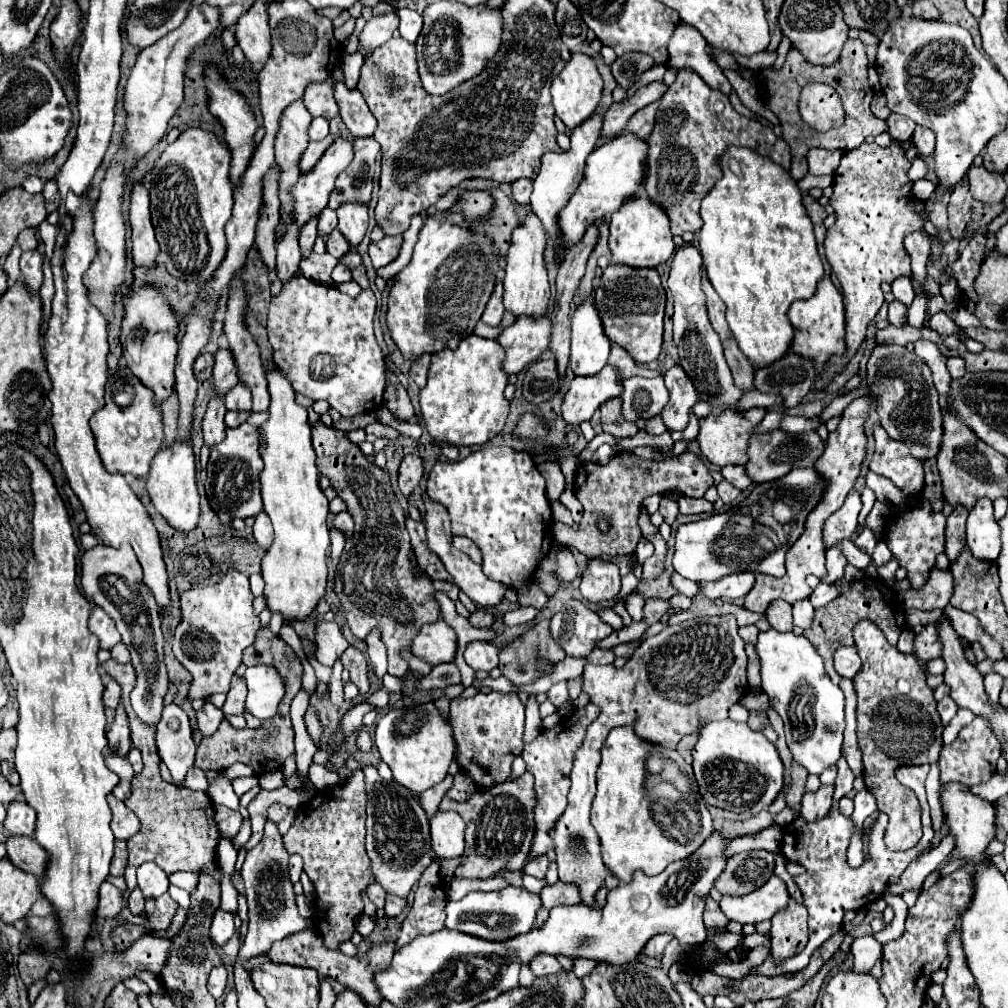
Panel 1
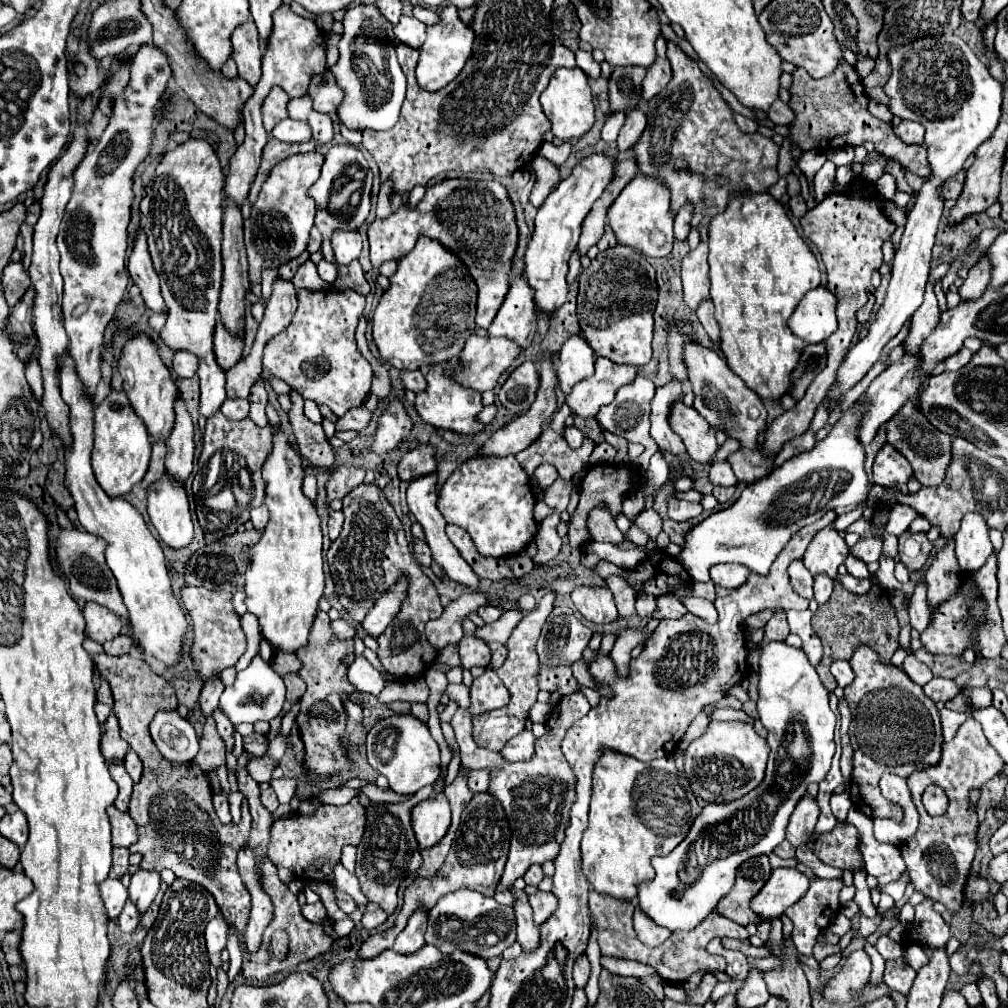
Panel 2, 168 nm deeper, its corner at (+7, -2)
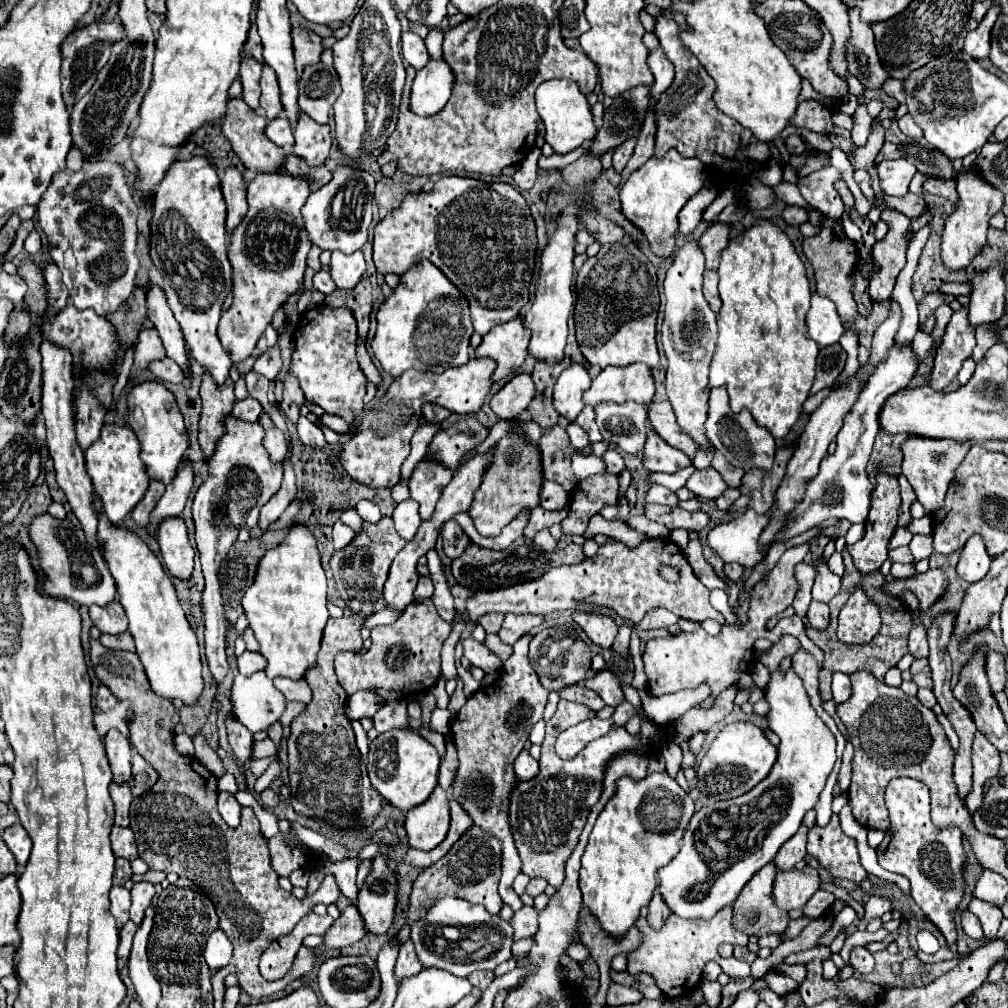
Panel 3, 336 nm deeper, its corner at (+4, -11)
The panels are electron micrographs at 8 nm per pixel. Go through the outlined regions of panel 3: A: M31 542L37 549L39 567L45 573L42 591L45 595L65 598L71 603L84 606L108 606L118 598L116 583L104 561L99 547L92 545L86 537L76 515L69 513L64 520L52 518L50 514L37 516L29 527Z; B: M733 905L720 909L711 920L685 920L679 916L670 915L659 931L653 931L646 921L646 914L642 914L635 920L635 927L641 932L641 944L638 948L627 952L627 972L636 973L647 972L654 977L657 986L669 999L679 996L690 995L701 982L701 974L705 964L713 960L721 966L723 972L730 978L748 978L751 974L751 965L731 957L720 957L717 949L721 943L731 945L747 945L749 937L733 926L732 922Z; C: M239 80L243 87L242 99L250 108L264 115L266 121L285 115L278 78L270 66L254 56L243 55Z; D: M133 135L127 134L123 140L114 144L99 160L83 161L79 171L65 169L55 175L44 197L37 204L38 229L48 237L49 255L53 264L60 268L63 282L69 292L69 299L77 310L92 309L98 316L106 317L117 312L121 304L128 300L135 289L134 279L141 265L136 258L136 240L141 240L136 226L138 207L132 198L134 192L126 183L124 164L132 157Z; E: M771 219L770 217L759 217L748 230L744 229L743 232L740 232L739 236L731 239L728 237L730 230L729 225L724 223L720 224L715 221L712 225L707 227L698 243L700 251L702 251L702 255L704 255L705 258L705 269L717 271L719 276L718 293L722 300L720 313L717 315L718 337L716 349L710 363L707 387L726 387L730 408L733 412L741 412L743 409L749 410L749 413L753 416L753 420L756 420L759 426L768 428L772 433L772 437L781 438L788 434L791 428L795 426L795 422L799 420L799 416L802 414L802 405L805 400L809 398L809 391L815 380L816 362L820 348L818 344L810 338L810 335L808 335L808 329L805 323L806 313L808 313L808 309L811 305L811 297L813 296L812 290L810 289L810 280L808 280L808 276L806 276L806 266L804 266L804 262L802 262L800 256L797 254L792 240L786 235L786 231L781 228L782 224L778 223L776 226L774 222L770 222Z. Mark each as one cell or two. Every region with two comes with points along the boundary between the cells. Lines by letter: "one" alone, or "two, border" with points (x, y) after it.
A: one
B: one
C: two, border (264, 64), (259, 79), (258, 111)
D: one
E: two, border (729, 239), (721, 250), (717, 270)

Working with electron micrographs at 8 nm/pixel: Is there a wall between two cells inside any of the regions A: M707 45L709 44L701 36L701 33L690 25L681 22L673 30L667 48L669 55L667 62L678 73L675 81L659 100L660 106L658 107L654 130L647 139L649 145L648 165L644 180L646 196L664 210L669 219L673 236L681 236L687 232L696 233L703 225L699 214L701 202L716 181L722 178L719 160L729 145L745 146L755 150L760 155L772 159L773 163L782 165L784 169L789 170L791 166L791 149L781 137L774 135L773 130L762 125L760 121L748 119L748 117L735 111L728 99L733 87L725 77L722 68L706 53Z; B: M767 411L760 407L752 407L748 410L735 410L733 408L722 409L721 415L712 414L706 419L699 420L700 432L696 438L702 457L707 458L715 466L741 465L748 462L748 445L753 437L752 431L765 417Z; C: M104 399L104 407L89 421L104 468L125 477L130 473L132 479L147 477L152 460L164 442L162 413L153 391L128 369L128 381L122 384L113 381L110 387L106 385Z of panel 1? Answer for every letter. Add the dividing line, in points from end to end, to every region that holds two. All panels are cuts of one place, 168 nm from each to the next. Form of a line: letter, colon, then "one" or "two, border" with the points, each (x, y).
A: two, border (677, 70), (679, 68), (693, 70), (710, 86), (717, 88), (727, 96)
B: one
C: one

